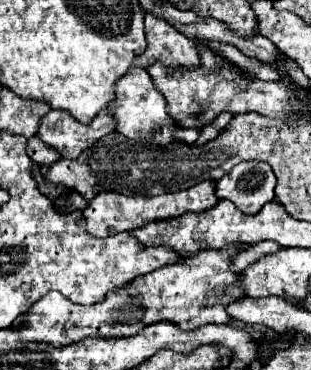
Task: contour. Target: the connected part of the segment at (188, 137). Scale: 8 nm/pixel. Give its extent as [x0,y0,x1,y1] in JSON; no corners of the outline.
[174,127,198,145]

